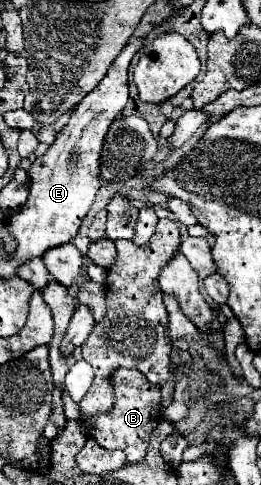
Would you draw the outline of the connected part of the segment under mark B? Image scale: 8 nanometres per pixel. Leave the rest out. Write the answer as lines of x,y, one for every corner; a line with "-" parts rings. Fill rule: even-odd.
119,369
111,377
113,389
115,389
115,405
111,411
91,417
91,419
81,419
83,429
87,435
93,435
101,447
107,449
123,449
127,453
129,463
137,463
145,457
149,437
157,423
161,421
161,393
159,387
149,383
145,375
133,369

